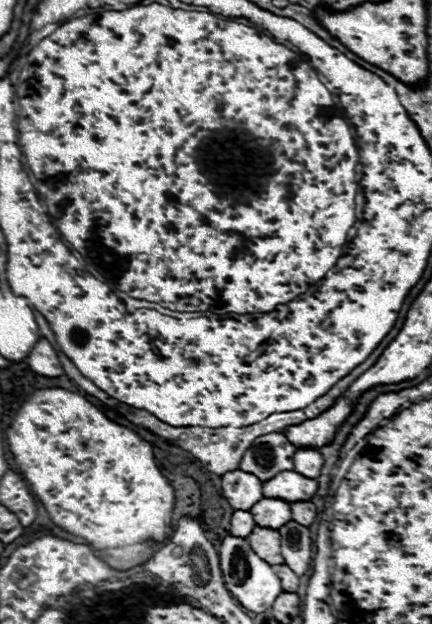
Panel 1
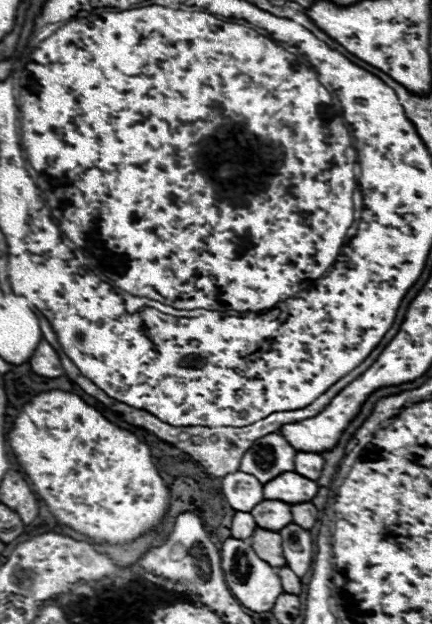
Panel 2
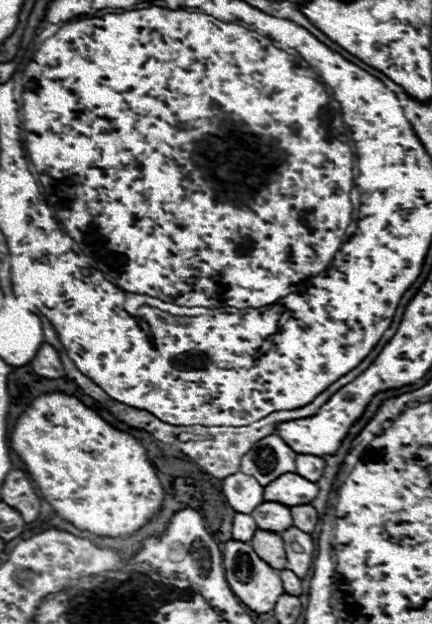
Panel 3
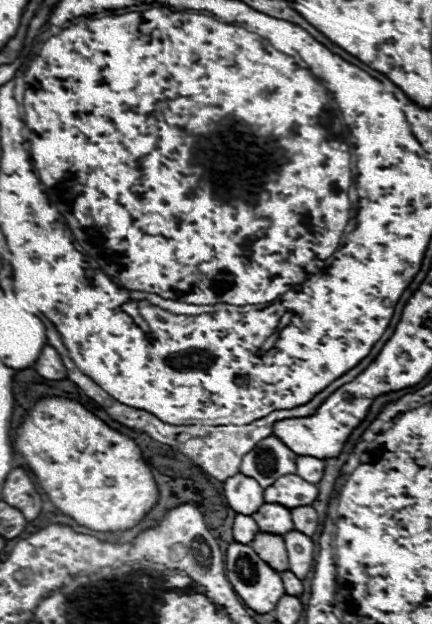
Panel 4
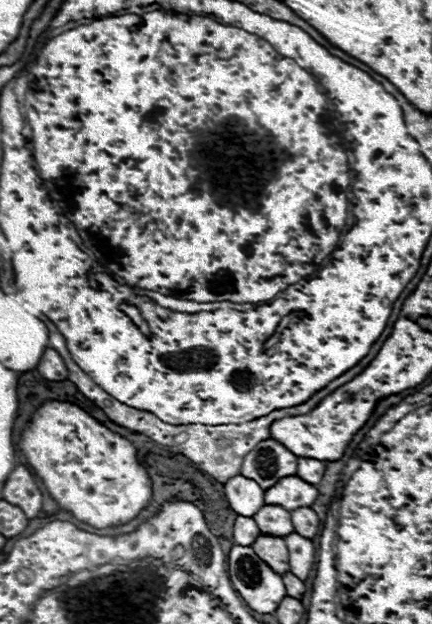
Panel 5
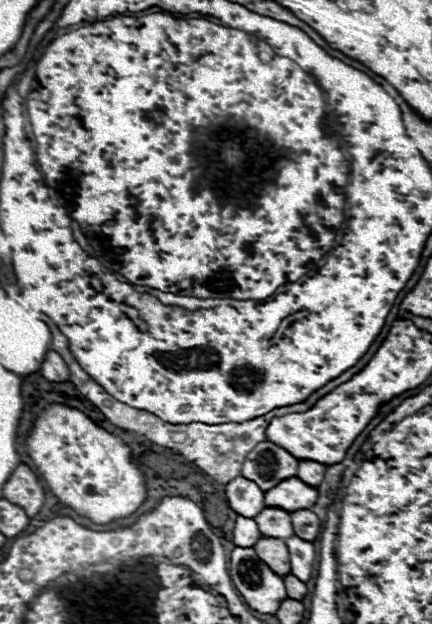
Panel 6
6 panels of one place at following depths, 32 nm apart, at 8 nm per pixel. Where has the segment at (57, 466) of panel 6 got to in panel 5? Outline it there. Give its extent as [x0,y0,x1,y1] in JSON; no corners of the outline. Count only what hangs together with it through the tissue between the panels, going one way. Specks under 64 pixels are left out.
[20,402,152,528]

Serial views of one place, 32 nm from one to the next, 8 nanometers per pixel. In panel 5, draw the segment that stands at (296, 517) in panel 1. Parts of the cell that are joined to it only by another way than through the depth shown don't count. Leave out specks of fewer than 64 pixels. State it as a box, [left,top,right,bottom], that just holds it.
[292,508,320,538]

